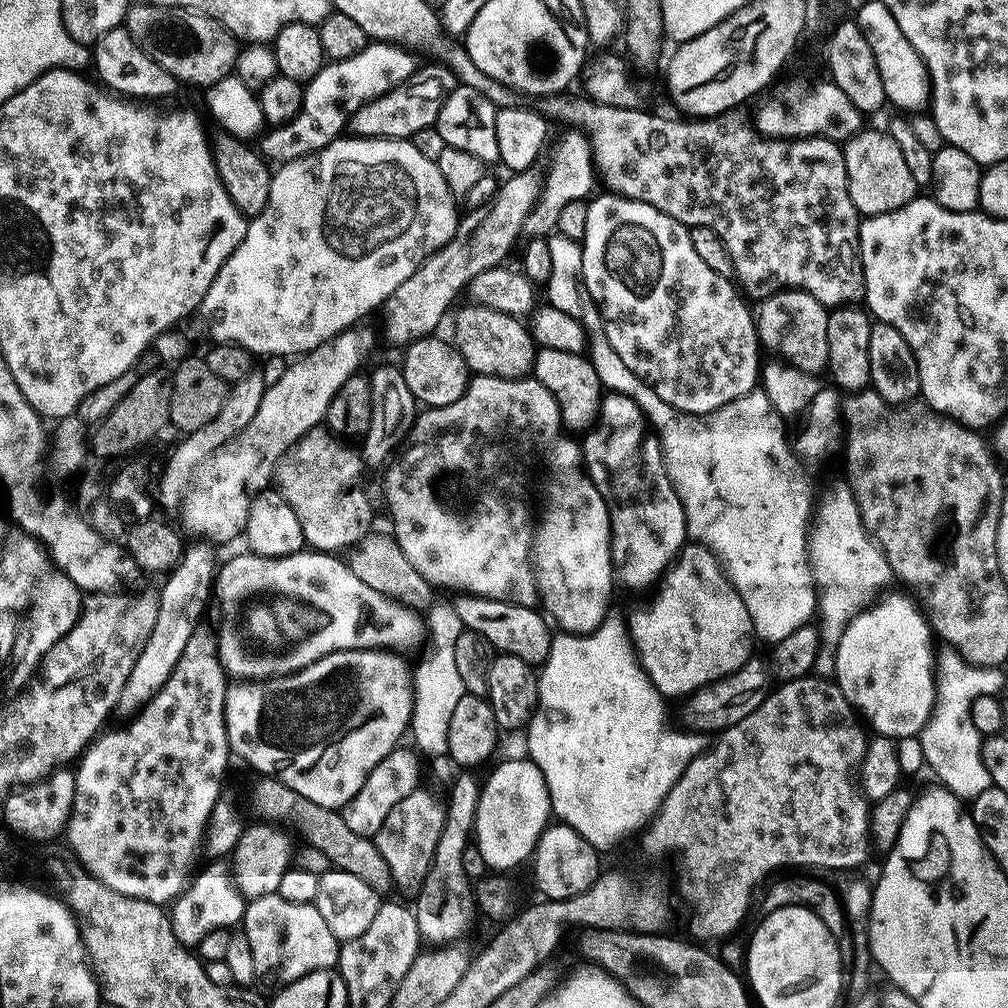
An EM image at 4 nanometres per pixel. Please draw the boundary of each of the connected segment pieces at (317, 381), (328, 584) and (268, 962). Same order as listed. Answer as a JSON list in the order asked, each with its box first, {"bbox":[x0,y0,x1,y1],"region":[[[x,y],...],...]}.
[{"bbox":[183,326,376,540],"region":[[[353,326],[346,332],[339,332],[333,340],[322,342],[313,352],[303,353],[299,358],[293,359],[282,374],[282,378],[278,378],[278,382],[265,387],[262,406],[258,406],[258,414],[254,414],[254,418],[250,418],[250,426],[246,426],[246,430],[242,430],[231,445],[225,447],[215,457],[214,463],[211,465],[211,467],[213,466],[212,477],[201,488],[193,487],[183,501],[184,520],[194,531],[214,534],[224,540],[232,540],[239,532],[241,535],[247,529],[252,501],[257,494],[265,491],[271,485],[268,483],[273,483],[280,459],[310,429],[317,427],[327,417],[330,402],[334,398],[334,394],[338,394],[342,382],[346,382],[361,371],[360,363],[363,362],[364,355],[376,344],[375,334],[364,327]]]},{"bbox":[214,550,422,677],"region":[[[251,550],[245,553],[245,556],[234,557],[225,568],[223,565],[214,581],[215,599],[217,596],[224,607],[220,641],[215,641],[214,648],[221,657],[244,660],[240,664],[244,672],[272,672],[268,674],[286,677],[331,652],[400,646],[396,644],[412,644],[419,636],[421,639],[422,620],[417,613],[386,599],[378,590],[370,590],[370,586],[335,555],[315,550],[301,550],[289,556],[257,556]]]},{"bbox":[242,894,338,982],"region":[[[275,894],[248,900],[244,909],[242,931],[254,953],[254,970],[257,977],[289,982],[300,979],[311,971],[335,969],[338,961],[332,956],[332,944],[337,940],[326,926],[326,918],[318,914],[315,903],[286,902]]]}]

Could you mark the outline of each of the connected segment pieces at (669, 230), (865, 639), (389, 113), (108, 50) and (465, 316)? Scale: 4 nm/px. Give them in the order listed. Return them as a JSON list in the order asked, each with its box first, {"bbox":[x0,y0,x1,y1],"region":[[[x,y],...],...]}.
[{"bbox":[582,192,762,414],"region":[[[606,192],[606,195],[595,198],[593,197],[587,203],[587,230],[582,241],[584,249],[582,274],[586,290],[591,294],[594,303],[600,307],[600,317],[604,319],[604,332],[608,335],[610,346],[614,346],[614,351],[618,353],[618,358],[622,358],[622,362],[626,362],[626,366],[630,366],[630,370],[635,376],[649,384],[658,394],[658,398],[662,398],[680,412],[707,414],[718,410],[723,404],[742,398],[747,392],[753,391],[757,387],[762,367],[762,360],[759,360],[760,344],[756,341],[756,324],[752,321],[751,312],[744,305],[745,297],[738,290],[736,293],[732,286],[733,281],[727,276],[715,273],[710,266],[704,263],[703,259],[699,258],[692,244],[690,228],[664,211],[640,200],[630,199],[612,192]]]},{"bbox":[834,592,938,742],"region":[[[891,592],[881,595],[846,626],[836,647],[834,679],[844,697],[858,710],[870,728],[872,723],[871,731],[875,735],[890,736],[900,742],[903,736],[919,737],[920,731],[932,717],[938,689],[938,656],[936,658],[932,653],[934,629],[921,605],[911,595],[908,597],[900,592]]]},{"bbox":[350,63,458,140],"region":[[[447,63],[428,64],[425,68],[419,67],[403,84],[397,84],[396,88],[390,89],[386,94],[376,96],[375,99],[361,107],[350,118],[350,128],[360,138],[375,138],[377,140],[406,140],[424,130],[426,127],[435,125],[438,114],[446,102],[446,98],[458,87],[456,73],[449,68]]]},{"bbox":[90,26,178,102],"region":[[[121,26],[110,30],[101,40],[96,41],[90,52],[90,60],[94,68],[96,64],[96,72],[100,75],[99,83],[121,97],[135,98],[140,102],[156,102],[152,100],[174,95],[178,88],[175,78],[162,70],[162,66],[158,66],[158,62],[137,41],[136,45],[132,40],[135,40],[133,33]]]},{"bbox":[454,302,538,380],"region":[[[468,302],[465,308],[458,308],[455,309],[454,343],[473,373],[514,380],[527,377],[532,372],[538,348],[532,339],[531,331],[525,325],[523,328],[520,325],[523,323],[517,317],[475,302]]]}]

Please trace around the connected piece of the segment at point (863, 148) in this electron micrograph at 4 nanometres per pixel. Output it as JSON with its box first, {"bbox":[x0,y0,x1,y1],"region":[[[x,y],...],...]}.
{"bbox":[842,130,918,218],"region":[[[884,130],[874,133],[873,136],[864,135],[853,136],[842,148],[850,202],[854,202],[857,213],[864,218],[886,214],[917,199],[918,187],[906,166],[898,142]]]}

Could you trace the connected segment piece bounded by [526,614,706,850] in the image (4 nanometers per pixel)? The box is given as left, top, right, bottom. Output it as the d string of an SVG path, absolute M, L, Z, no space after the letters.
M614 614L605 616L604 621L593 632L553 635L552 643L548 647L548 655L538 672L538 683L540 685L538 707L526 725L526 733L528 732L528 751L526 752L530 759L537 764L538 770L544 775L551 811L554 813L555 819L567 824L591 848L597 850L614 847L616 840L630 835L631 832L637 831L636 833L639 833L655 816L656 811L660 809L660 804L666 798L666 794L672 789L674 782L678 782L678 778L686 770L688 763L694 757L699 756L706 747L706 740L703 735L692 730L679 732L678 729L671 728L668 725L668 716L664 713L665 697L656 691L644 669L640 667L635 653L632 651L623 621L621 619L619 621L614 616Z

